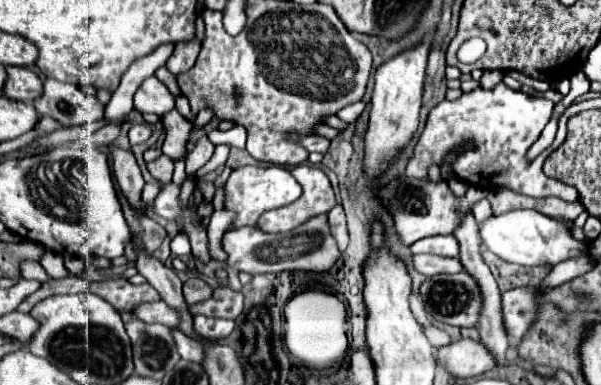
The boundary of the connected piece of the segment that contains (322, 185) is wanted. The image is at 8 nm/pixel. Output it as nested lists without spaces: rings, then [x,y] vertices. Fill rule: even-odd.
[[[295,167],[293,177],[303,187],[303,195],[283,209],[263,213],[257,227],[265,233],[289,231],[315,215],[329,213],[337,204],[333,187],[321,169]]]

